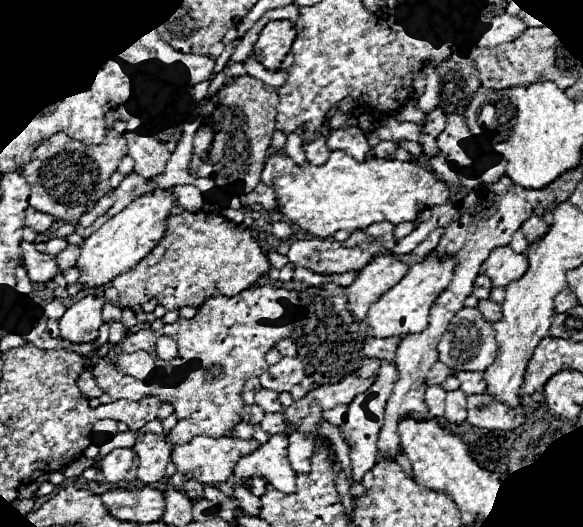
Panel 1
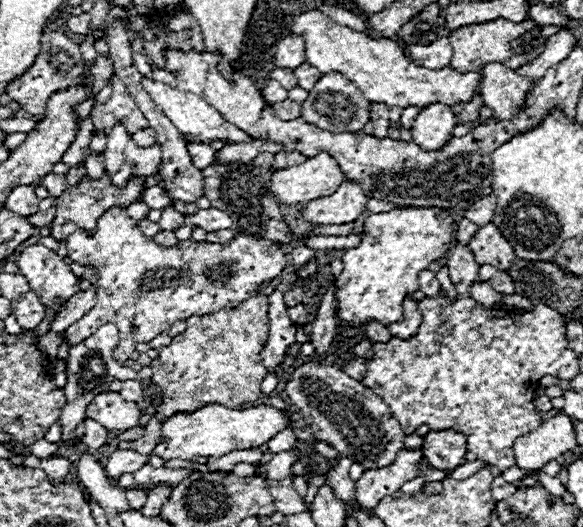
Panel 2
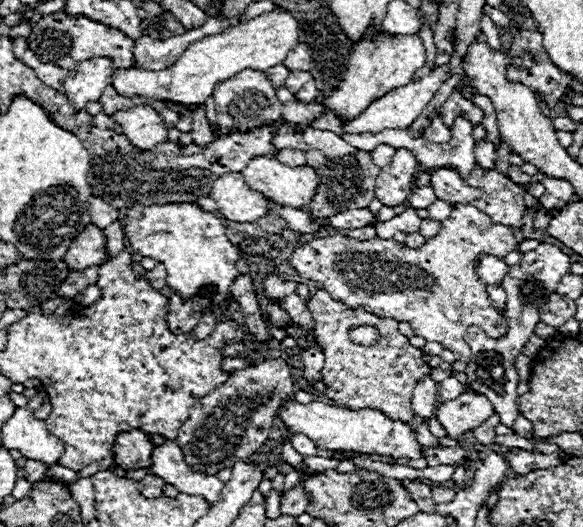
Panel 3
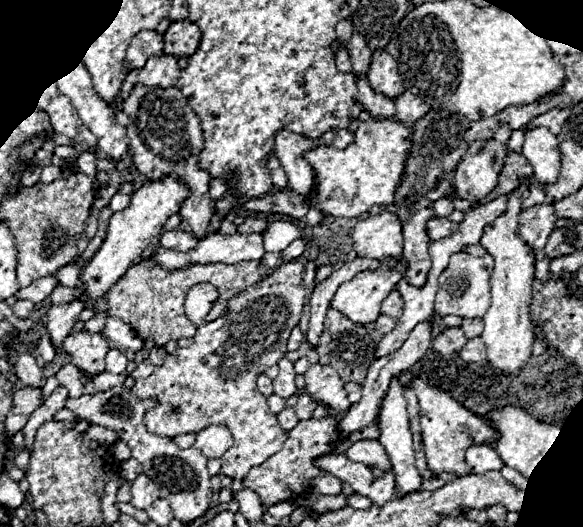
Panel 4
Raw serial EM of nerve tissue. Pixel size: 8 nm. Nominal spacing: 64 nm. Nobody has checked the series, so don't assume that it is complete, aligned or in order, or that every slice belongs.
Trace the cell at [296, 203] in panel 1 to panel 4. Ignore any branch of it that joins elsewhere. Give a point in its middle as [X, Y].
[347, 182]

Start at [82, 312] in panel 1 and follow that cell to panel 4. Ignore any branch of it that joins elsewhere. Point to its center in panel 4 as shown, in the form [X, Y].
[88, 352]

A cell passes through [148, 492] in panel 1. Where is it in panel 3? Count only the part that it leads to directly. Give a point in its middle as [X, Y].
[571, 226]

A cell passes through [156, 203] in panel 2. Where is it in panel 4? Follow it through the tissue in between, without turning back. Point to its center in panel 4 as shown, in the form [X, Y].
[304, 407]

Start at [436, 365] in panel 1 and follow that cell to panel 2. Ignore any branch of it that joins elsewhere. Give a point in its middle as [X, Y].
[287, 110]

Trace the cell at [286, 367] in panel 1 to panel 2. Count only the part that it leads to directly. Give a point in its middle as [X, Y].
[209, 220]

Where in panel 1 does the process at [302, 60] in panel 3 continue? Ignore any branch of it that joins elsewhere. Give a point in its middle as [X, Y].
[484, 411]

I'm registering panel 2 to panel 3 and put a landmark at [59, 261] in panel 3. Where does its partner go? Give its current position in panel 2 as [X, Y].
[523, 261]

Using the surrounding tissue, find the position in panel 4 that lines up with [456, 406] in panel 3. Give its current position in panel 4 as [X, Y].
[96, 360]

